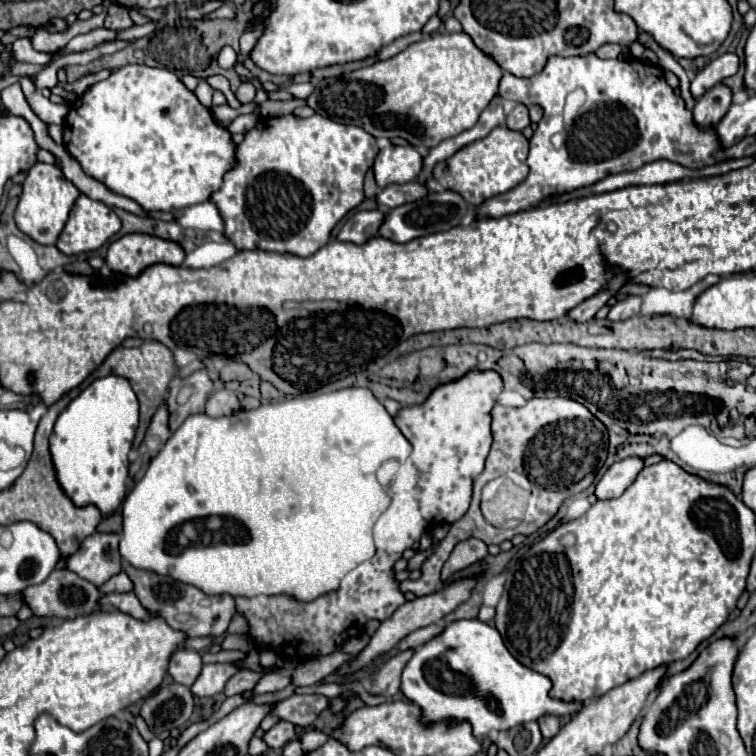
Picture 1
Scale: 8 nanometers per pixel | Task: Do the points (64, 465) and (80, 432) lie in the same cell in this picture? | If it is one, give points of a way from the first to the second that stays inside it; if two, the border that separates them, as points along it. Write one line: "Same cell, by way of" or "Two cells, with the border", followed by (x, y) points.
Same cell, by way of (78, 451)

